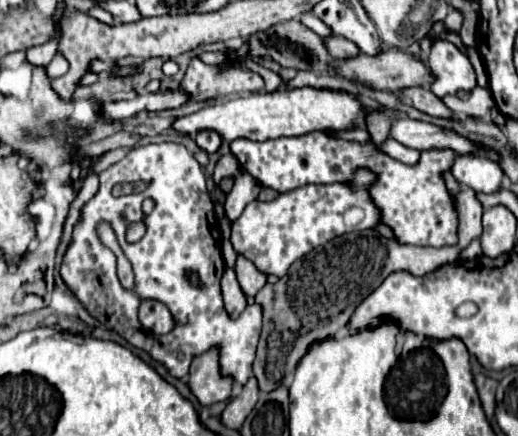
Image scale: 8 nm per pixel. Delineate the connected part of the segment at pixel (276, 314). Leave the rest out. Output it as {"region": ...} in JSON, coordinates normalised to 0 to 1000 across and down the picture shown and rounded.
{"region":[[[892,424],[888,443],[876,452],[884,493],[907,502],[907,534],[892,530],[892,553],[880,567],[795,567],[772,562],[764,548],[745,548],[718,525],[687,530],[656,539],[564,603],[556,626],[541,635],[537,649],[514,649],[494,677],[494,695],[510,718],[502,791],[490,828],[490,860],[498,869],[502,897],[533,892],[544,878],[560,883],[568,865],[564,856],[602,782],[629,773],[668,773],[680,764],[676,727],[703,690],[703,640],[710,681],[761,622],[822,631],[861,603],[876,603],[888,571],[931,534],[931,470],[915,447],[919,443],[907,429]]]}

